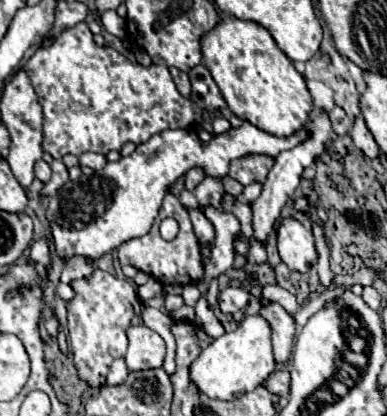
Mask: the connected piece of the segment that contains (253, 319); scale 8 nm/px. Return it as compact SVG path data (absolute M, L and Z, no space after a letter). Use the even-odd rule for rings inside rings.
M246 316L234 332L226 332L224 336L216 338L196 362L190 366L190 378L210 398L220 400L232 400L238 398L256 386L260 386L268 374L276 368L274 354L272 354L272 328L270 324L260 316Z

